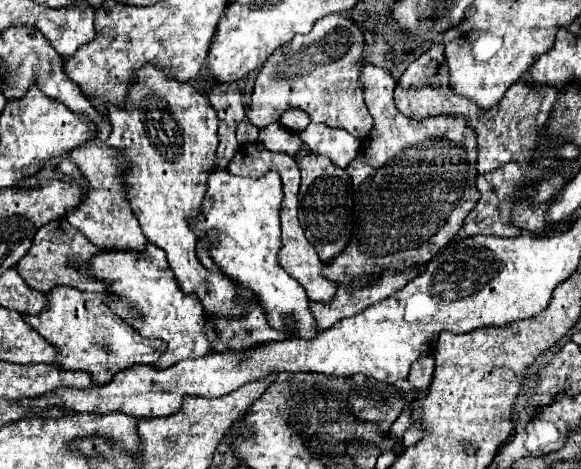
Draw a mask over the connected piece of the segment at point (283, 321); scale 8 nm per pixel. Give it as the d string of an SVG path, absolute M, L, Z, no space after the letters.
M216 170L208 178L208 192L202 204L204 218L192 222L198 238L210 234L210 230L220 230L218 238L210 248L214 264L238 282L242 288L252 290L256 302L264 308L266 320L272 328L292 328L292 338L312 340L320 330L316 318L310 312L310 300L306 290L280 266L278 252L282 248L280 230L280 206L282 206L282 182L278 172L268 172L262 178L236 176L228 170Z

